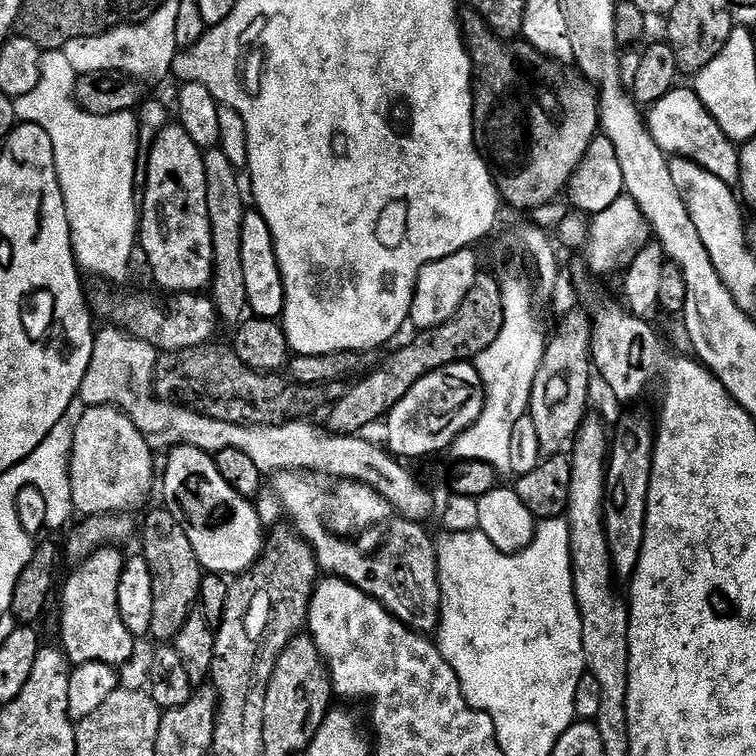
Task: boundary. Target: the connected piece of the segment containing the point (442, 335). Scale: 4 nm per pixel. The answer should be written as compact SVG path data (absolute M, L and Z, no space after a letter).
M448 319L440 327L423 329L421 336L416 343L408 344L392 356L390 368L378 370L368 375L356 386L352 385L345 391L342 399L335 401L329 409L327 428L333 435L357 435L362 432L362 428L374 423L378 418L383 419L391 409L406 396L413 385L421 380L426 373L435 372L436 370L456 362L452 358L452 342L448 342L448 328L452 330L452 319Z

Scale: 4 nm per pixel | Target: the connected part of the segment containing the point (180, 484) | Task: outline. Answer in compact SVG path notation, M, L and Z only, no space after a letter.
M177 444L167 453L168 465L163 465L164 500L166 510L186 530L186 538L190 538L190 546L194 546L194 554L198 558L201 569L205 573L221 572L229 578L236 578L249 571L257 563L258 555L262 550L262 534L260 538L260 516L256 513L249 499L237 494L222 478L215 459L202 449L192 445Z

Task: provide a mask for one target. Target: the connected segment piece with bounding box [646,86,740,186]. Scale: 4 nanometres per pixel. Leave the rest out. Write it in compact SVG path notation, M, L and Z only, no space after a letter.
M678 86L669 90L649 107L646 121L650 134L666 155L692 160L715 177L722 178L727 184L734 186L739 183L739 149L705 110L693 89Z

